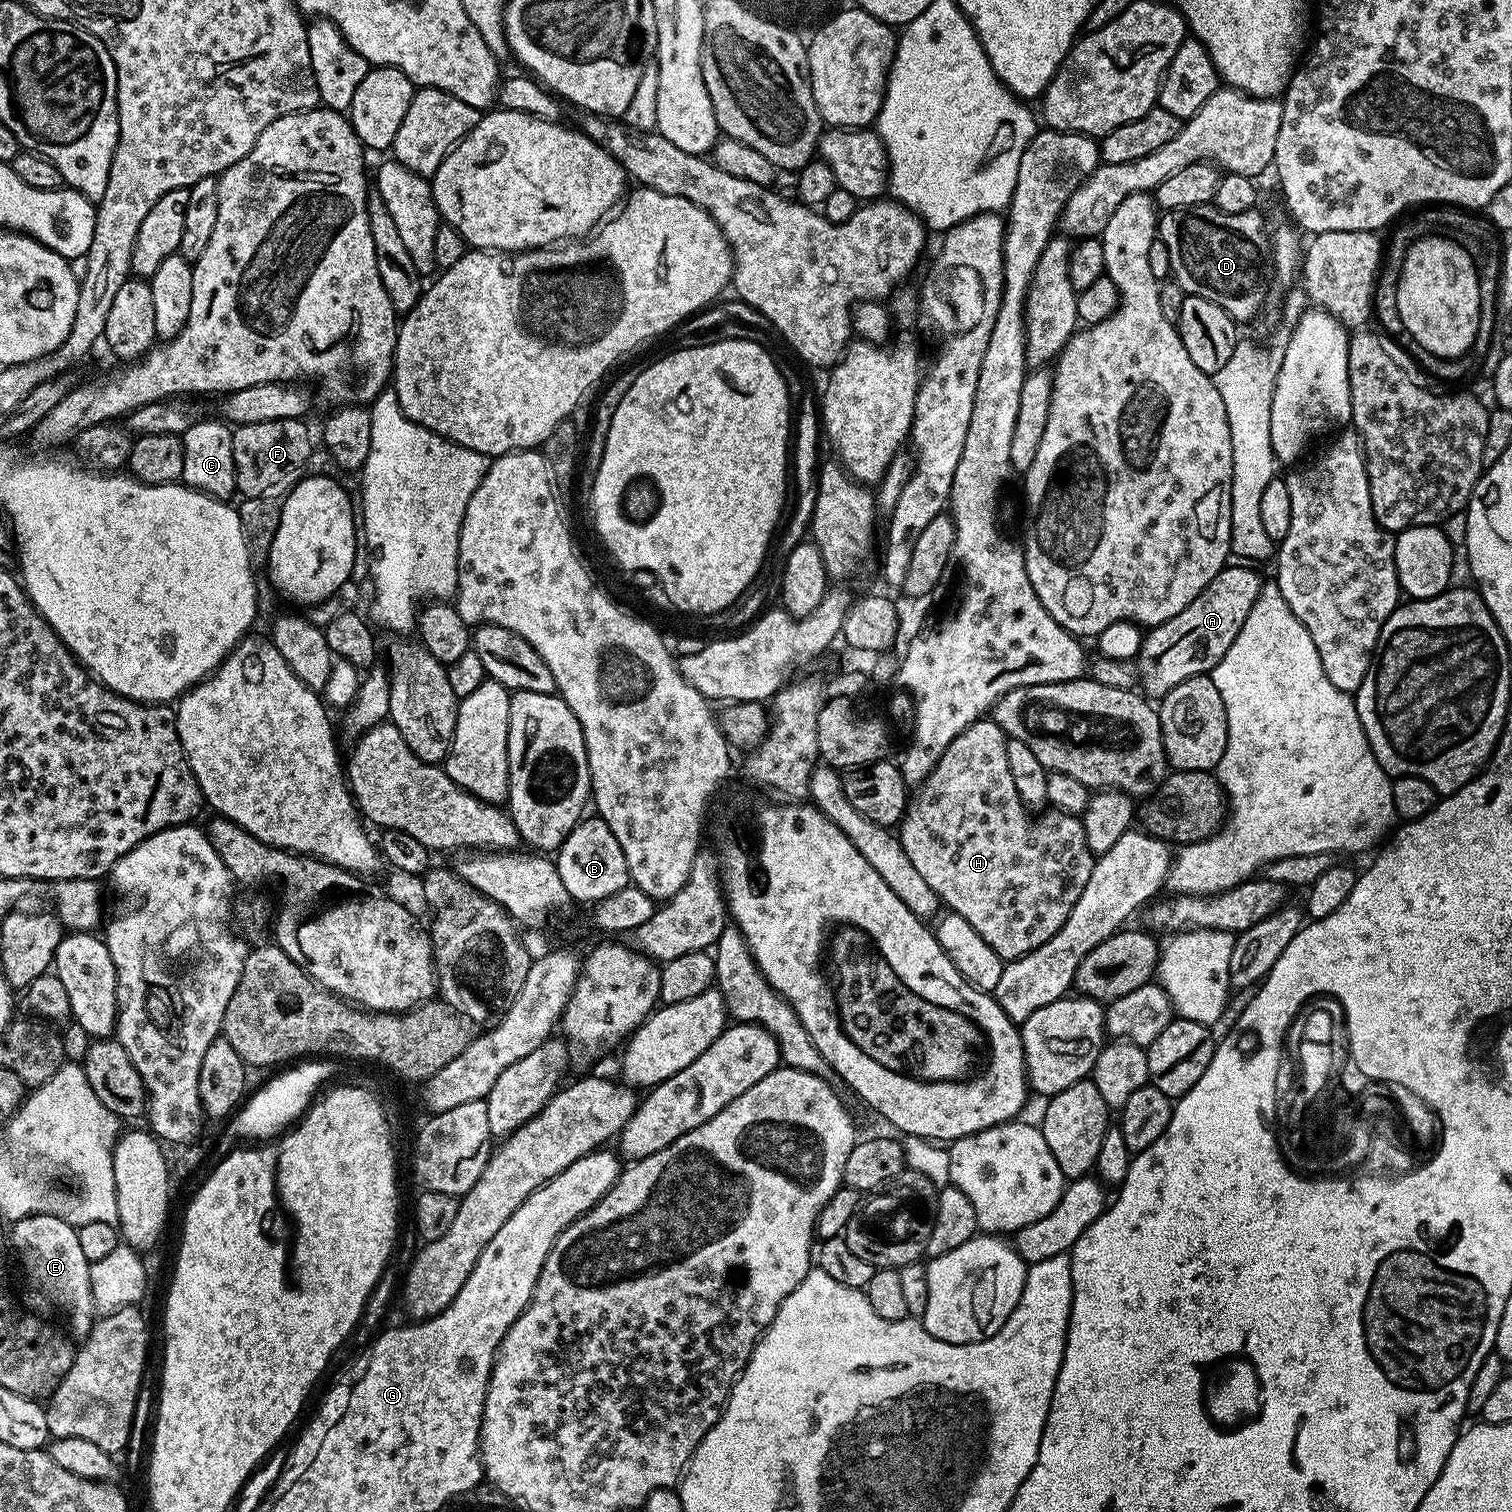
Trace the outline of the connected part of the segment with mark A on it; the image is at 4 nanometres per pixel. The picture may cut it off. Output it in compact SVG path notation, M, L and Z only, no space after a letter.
M1240 562L1234 564L1225 566L1208 583L1206 590L1202 590L1202 594L1198 594L1198 598L1194 598L1194 602L1190 602L1190 606L1186 606L1186 610L1174 614L1174 618L1170 618L1166 622L1155 625L1145 635L1140 647L1140 655L1134 661L1138 688L1145 697L1163 698L1170 690L1174 690L1174 686L1186 682L1186 678L1211 673L1212 668L1218 666L1218 662L1222 662L1226 650L1230 650L1230 642L1234 642L1234 638L1238 638L1238 630L1242 630L1242 622L1246 622L1246 614L1250 614L1250 606L1254 606L1262 583L1262 577L1252 569L1255 567L1245 566Z

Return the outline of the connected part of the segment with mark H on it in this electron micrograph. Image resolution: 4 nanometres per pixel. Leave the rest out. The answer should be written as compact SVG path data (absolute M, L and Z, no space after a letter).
M981 718L966 726L966 730L962 730L962 734L958 734L958 738L954 738L954 742L946 746L946 752L942 754L942 758L938 758L938 766L934 766L924 783L915 789L914 795L908 801L904 818L898 825L900 844L906 850L906 858L910 858L910 862L914 862L915 868L918 869L918 874L926 878L926 886L934 890L945 909L966 918L966 922L970 922L970 926L974 926L974 930L978 930L978 934L982 934L982 938L986 938L986 942L990 942L990 946L994 946L994 950L1006 962L1022 958L1030 954L1030 950L1038 950L1042 942L1050 942L1050 938L1054 938L1054 934L1058 934L1058 930L1066 926L1066 918L1070 918L1070 910L1074 910L1078 898L1082 898L1082 890L1086 890L1086 882L1090 882L1090 874L1097 862L1097 857L1086 842L1086 830L1080 816L1057 810L1048 810L1044 814L1041 820L1032 821L1033 813L1025 808L1024 803L1018 798L1018 790L1014 788L1014 777L1010 775L1010 766L1006 763L1005 734L992 719Z

